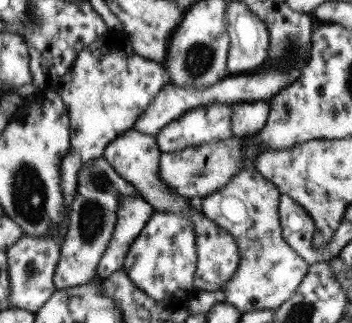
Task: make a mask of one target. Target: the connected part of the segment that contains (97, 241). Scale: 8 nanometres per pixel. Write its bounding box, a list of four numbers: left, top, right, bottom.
[54,157,140,290]

